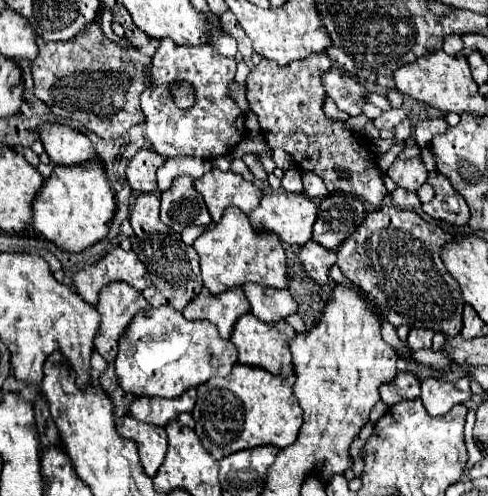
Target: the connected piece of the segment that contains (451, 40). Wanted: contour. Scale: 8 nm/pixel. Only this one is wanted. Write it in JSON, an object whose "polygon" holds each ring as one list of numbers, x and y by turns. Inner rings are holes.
{"polygon":[[450,34,444,38,444,44,442,44,442,50,450,56,456,56,458,52,462,52,462,42,460,42,460,34]]}

